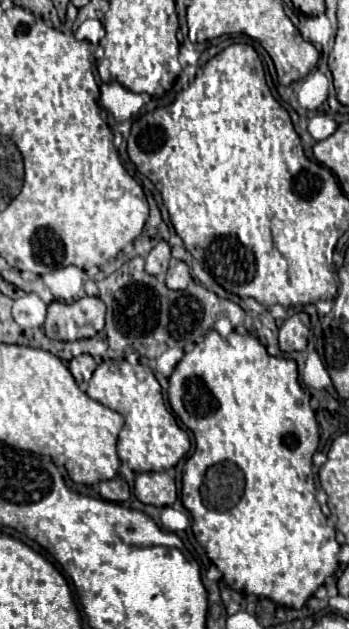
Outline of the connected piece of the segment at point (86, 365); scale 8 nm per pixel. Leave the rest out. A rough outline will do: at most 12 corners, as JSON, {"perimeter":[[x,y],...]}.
{"perimeter":[[88,354],[72,358],[68,368],[77,383],[89,381],[97,364]]}

